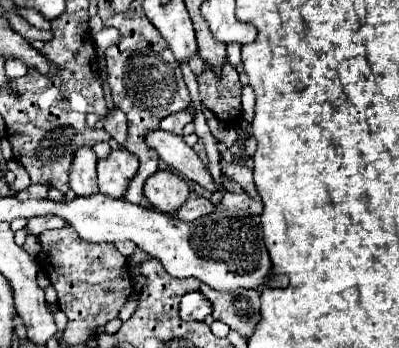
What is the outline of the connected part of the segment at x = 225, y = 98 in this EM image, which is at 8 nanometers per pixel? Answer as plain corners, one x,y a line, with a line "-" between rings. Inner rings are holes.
229,61
223,63
221,75
217,75
209,65
203,67
197,81
203,105
211,109
221,123
233,125
241,119
241,83

